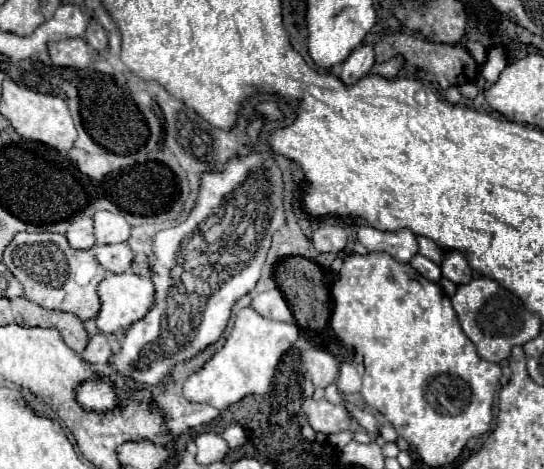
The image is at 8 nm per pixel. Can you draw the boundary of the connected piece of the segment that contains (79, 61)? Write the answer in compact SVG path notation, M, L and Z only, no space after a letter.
M67 38L49 44L49 56L55 66L87 68L91 64L91 50L83 38Z

